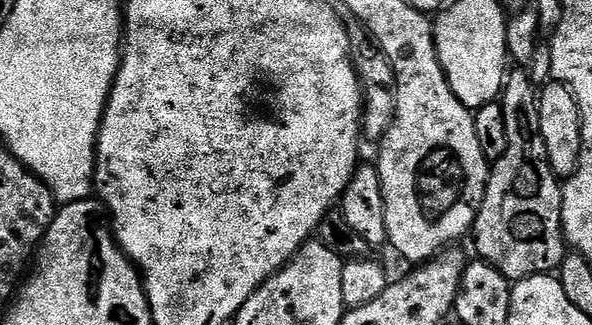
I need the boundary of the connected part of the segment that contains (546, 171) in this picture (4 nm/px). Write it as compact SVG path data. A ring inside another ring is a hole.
M521 70L511 71L500 97L504 126L508 130L508 146L501 158L493 161L484 202L472 229L472 241L474 240L474 248L478 251L475 253L496 270L500 270L500 274L504 274L504 278L511 282L557 273L568 255L568 240L562 231L563 185L549 164L544 139L541 138L538 100L539 93L529 75Z

